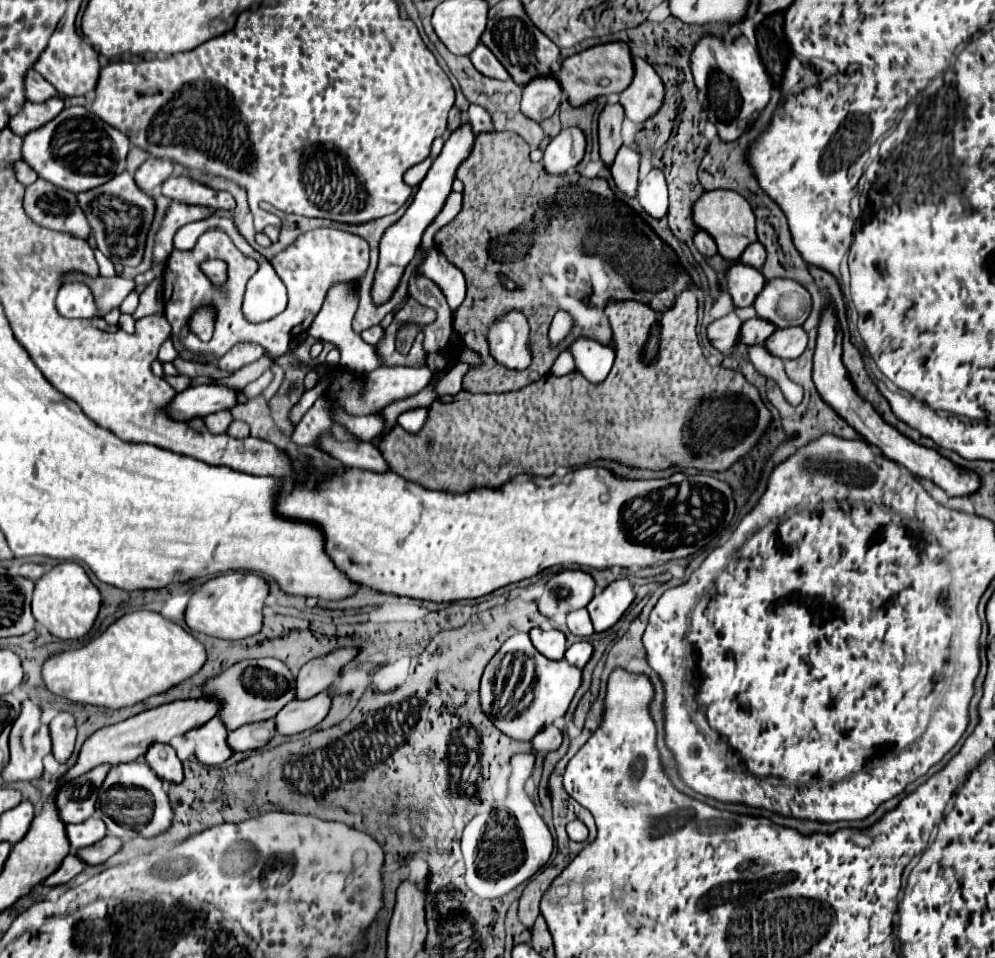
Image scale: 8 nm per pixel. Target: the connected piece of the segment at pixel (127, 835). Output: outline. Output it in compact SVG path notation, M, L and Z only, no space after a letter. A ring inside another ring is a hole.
M119 763L113 765L113 769L109 771L101 791L99 791L99 799L97 799L97 811L95 815L99 819L105 821L107 831L119 839L133 839L133 837L153 837L161 831L165 831L171 825L171 807L169 807L169 799L167 799L167 791L163 789L163 781L149 769L147 763Z

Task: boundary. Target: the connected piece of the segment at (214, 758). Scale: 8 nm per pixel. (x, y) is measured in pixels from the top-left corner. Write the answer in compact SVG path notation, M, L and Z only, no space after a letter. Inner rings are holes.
M219 717L183 735L183 739L195 747L195 757L205 765L221 765L231 757L233 751L227 747L225 737L227 729Z

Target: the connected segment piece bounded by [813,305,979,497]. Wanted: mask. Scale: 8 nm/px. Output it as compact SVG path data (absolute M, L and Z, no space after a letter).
M827 305L819 317L819 335L817 335L817 347L815 347L815 357L813 357L813 383L815 383L817 391L821 393L821 397L845 421L849 421L849 425L853 425L855 431L859 431L871 445L877 445L887 459L897 461L897 463L905 465L913 475L935 483L949 497L967 497L967 495L975 493L979 489L979 477L973 471L963 471L963 469L955 467L949 459L941 457L935 449L927 449L923 445L913 443L911 439L901 435L897 429L893 429L889 423L885 423L875 413L875 409L855 393L855 387L849 381L847 371L841 363L841 341L843 341L843 335L841 335L841 327L839 327L835 309L833 309L833 305Z

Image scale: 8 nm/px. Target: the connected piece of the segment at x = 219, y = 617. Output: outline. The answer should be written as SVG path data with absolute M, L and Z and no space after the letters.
M225 573L211 577L197 591L191 593L185 623L189 629L219 639L245 639L261 631L261 609L267 597L267 581L255 573Z

